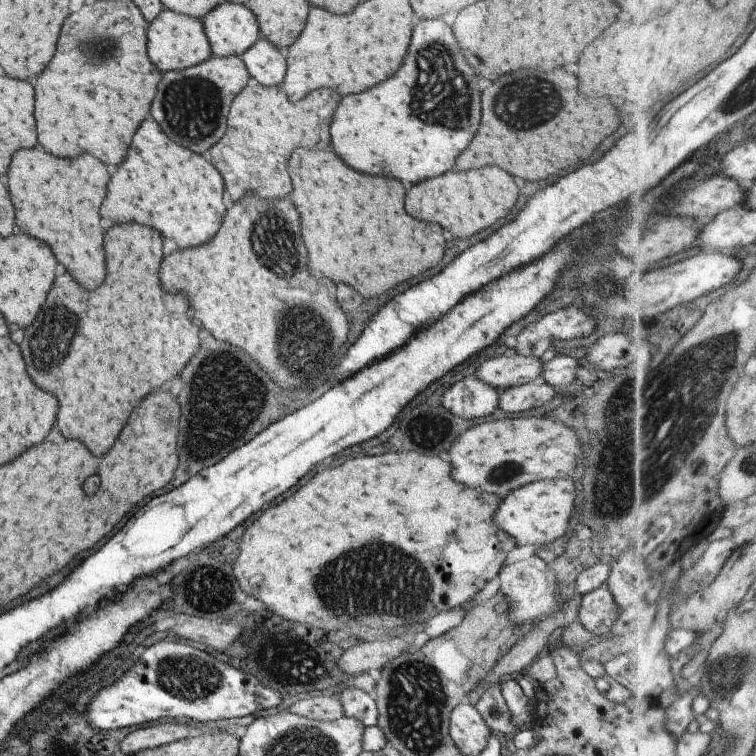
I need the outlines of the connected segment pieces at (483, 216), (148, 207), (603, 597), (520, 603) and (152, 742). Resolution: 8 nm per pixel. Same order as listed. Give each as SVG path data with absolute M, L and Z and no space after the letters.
M486 166L472 172L448 172L440 178L416 184L408 192L406 210L414 218L438 222L458 238L470 238L502 220L514 208L518 194L518 186L510 174L500 168Z
M146 118L134 134L126 160L110 178L106 202L102 202L100 216L112 222L138 222L162 232L180 248L194 248L206 244L216 236L226 212L224 182L218 170L202 156L182 148Z
M605 583L582 596L577 619L593 636L606 636L614 622L620 620L619 610L620 607L614 602Z
M534 555L525 561L518 560L510 564L507 562L498 574L500 592L509 604L509 618L514 624L532 623L534 620L549 618L558 614L564 606L564 599L560 597L560 588L555 572L548 568L543 559Z
M184 722L152 724L152 726L144 726L144 728L136 729L132 734L128 734L122 740L120 750L124 754L134 755L138 751L155 749L188 736L191 736L190 728L184 725Z

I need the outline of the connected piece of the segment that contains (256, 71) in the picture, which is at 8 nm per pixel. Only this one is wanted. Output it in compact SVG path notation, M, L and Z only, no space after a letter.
M258 39L248 51L241 54L242 62L248 69L249 76L262 86L278 86L284 82L286 72L285 52L267 39Z

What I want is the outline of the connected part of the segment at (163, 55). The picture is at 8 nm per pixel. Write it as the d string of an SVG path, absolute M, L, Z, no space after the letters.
M164 8L149 24L148 56L161 72L181 71L208 60L213 52L204 32L203 21L196 17L178 14Z

